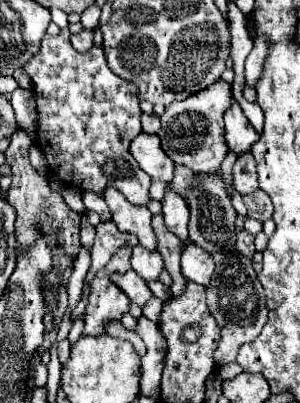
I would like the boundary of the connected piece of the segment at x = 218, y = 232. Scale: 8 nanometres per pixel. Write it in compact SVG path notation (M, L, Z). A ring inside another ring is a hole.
M177 166L175 178L171 180L171 190L183 194L183 200L189 206L189 240L197 244L199 248L207 250L207 254L215 260L215 274L211 276L211 284L207 286L207 306L211 314L215 316L219 328L221 328L221 342L215 350L217 364L229 364L235 362L237 350L241 344L251 342L259 336L259 330L267 322L267 308L265 308L265 294L261 288L261 282L253 270L251 258L245 254L239 254L235 250L237 230L235 230L235 218L237 212L231 206L231 200L225 192L223 174L193 174L187 166ZM195 178L203 178L203 186L199 190L191 190L189 184Z

